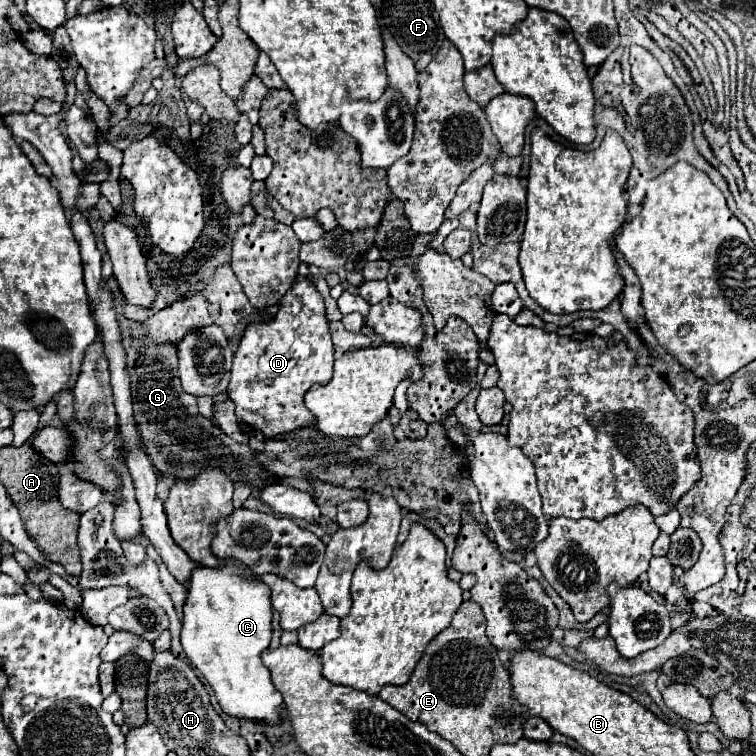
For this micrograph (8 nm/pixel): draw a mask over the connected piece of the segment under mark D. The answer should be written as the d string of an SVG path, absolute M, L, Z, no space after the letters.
M297 276L289 292L279 300L279 312L269 322L249 324L241 336L237 352L233 356L231 380L227 386L229 398L235 404L235 414L241 422L251 424L261 430L265 438L277 438L285 432L297 430L313 422L313 414L303 406L303 396L311 388L311 384L327 384L333 374L333 342L329 334L329 324L325 318L323 298L317 292L315 284L309 276Z

